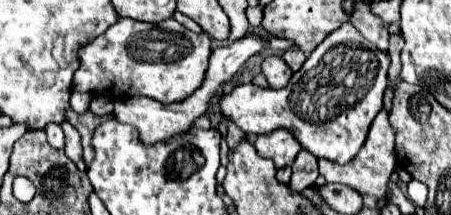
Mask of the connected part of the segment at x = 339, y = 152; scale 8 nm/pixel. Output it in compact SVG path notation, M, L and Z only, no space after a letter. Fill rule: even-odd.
M344 22L338 30L330 32L316 46L316 50L306 58L304 66L298 72L294 72L286 88L274 90L260 88L256 84L240 84L230 94L220 94L216 106L220 114L226 120L232 120L246 136L258 136L268 134L276 128L288 128L302 144L302 148L312 152L316 158L328 158L338 164L346 164L362 148L372 120L382 110L382 96L388 86L388 66L388 54L382 54L382 50L378 50L372 42L366 42L366 38L350 22Z

